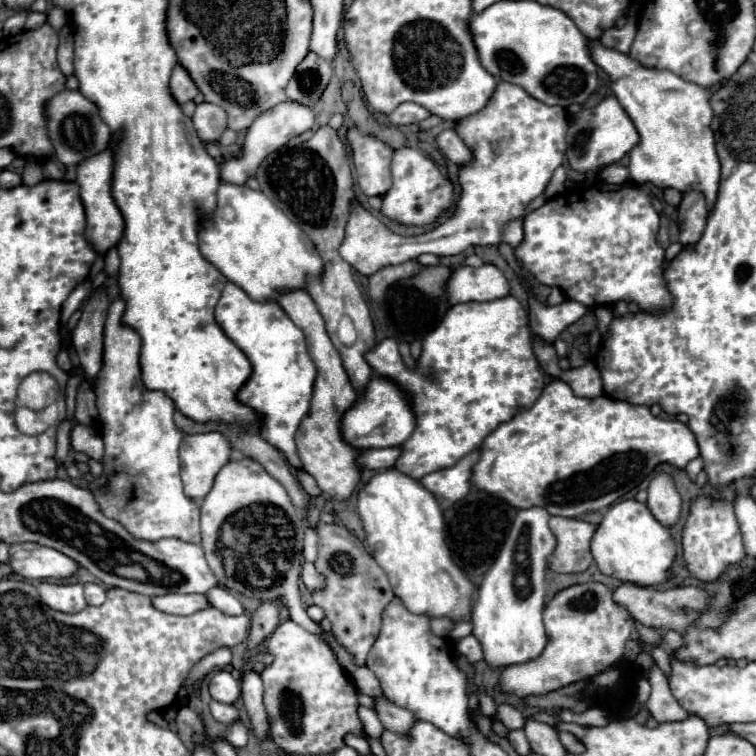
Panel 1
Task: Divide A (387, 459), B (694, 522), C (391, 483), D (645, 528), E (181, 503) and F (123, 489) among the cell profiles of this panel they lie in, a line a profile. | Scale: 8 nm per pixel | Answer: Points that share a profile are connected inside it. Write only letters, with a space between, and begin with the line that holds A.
A
B
C
D
E F

